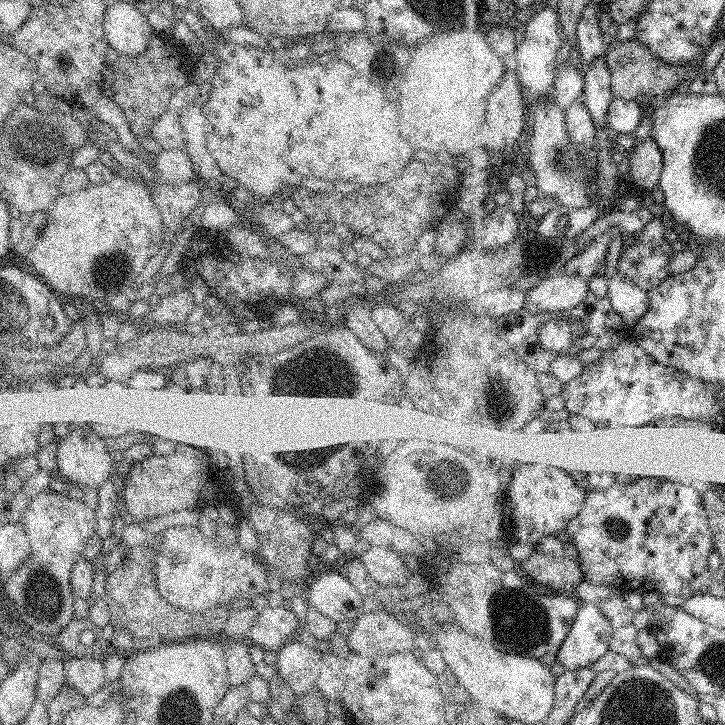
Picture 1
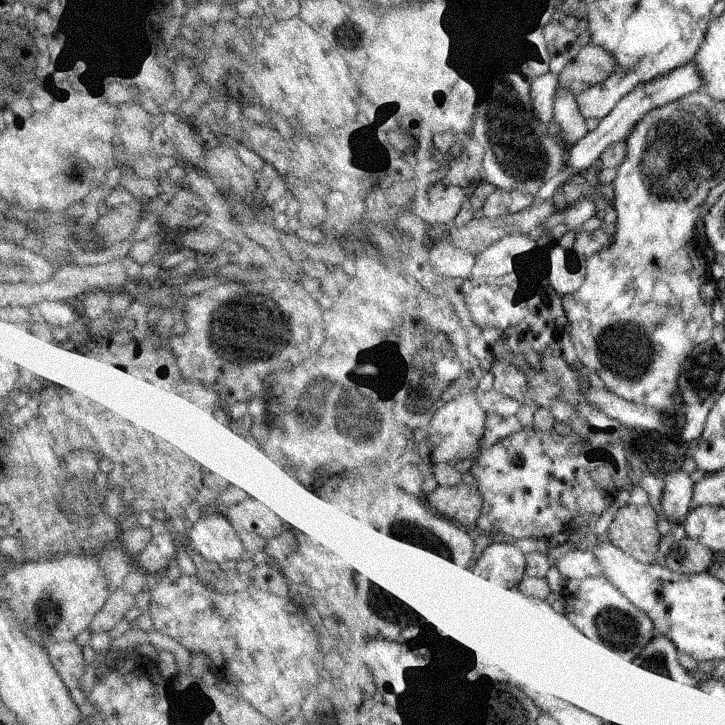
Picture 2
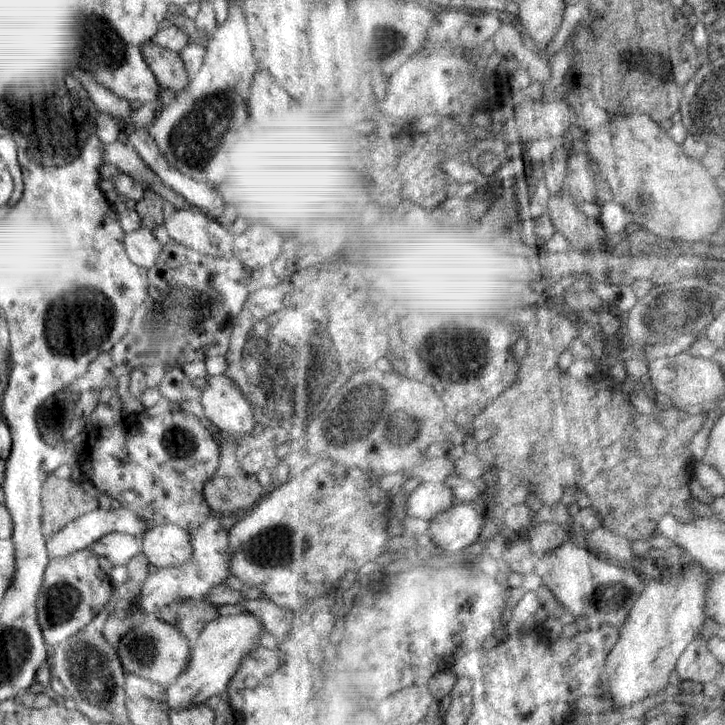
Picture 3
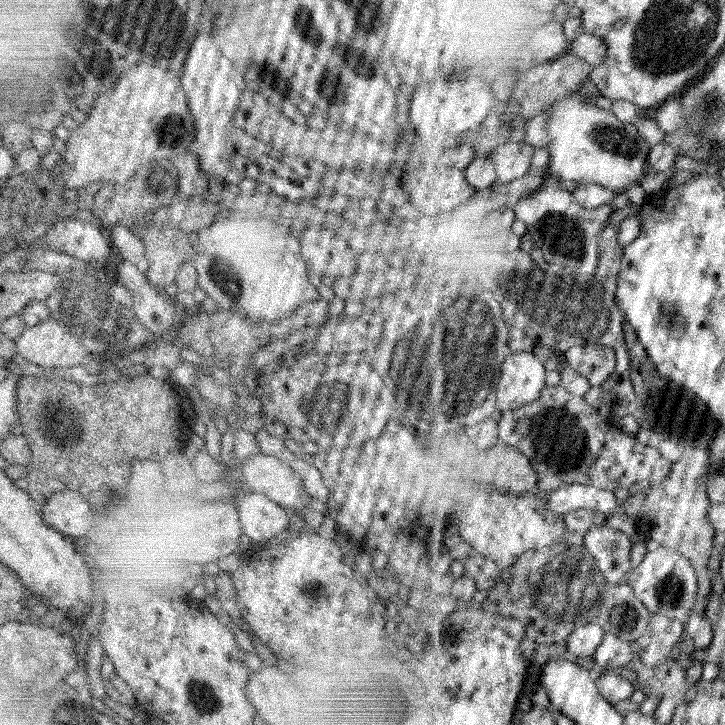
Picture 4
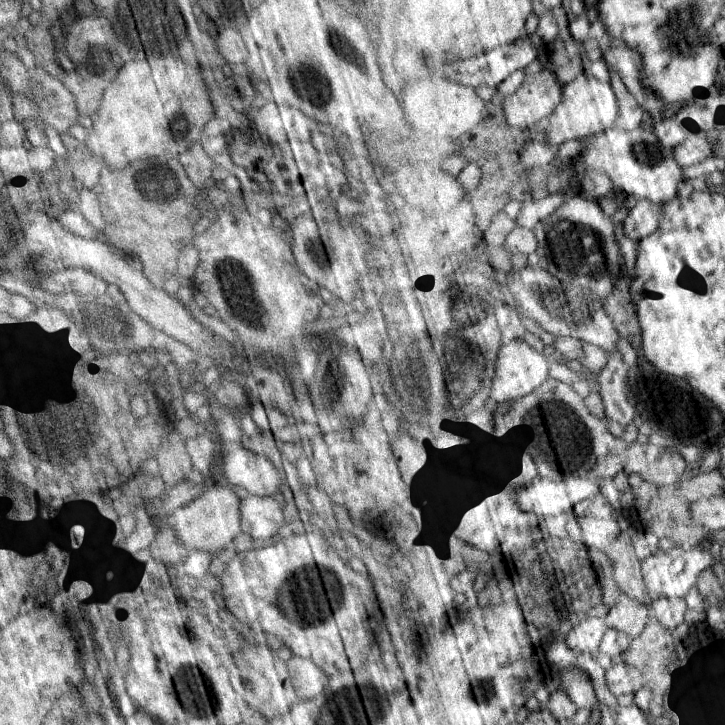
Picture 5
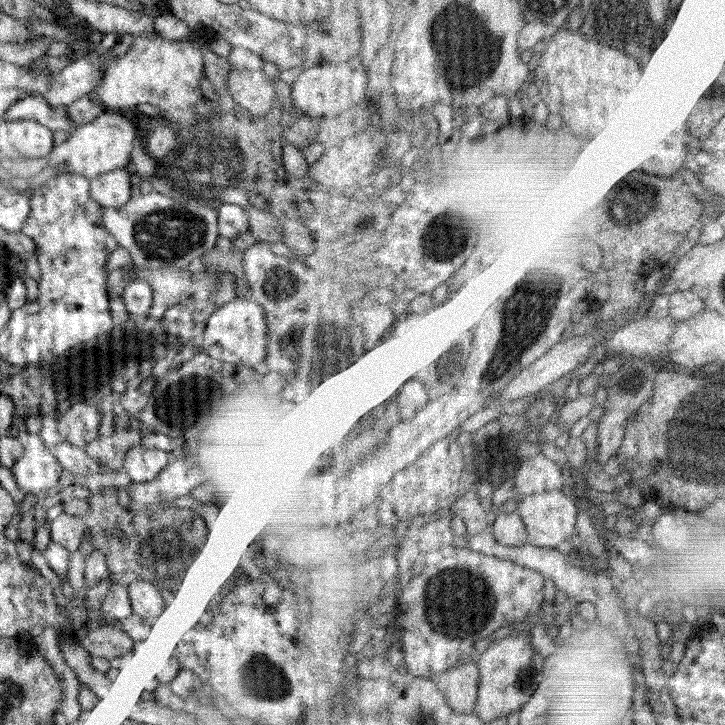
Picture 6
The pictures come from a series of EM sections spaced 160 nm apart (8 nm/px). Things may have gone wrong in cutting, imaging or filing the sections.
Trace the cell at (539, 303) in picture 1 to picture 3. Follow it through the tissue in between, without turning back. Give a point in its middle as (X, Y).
(193, 230)

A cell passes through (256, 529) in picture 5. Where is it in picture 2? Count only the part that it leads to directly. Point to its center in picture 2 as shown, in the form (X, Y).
(215, 538)

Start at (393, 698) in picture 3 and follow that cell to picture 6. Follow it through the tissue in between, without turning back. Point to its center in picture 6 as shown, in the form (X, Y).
(460, 685)

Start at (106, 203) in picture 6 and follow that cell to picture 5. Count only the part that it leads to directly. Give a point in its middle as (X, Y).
(646, 217)

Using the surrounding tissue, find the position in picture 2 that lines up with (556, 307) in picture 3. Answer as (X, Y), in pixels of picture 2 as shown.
(154, 278)

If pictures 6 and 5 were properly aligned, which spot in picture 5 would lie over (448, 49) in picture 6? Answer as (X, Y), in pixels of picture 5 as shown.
(321, 61)

